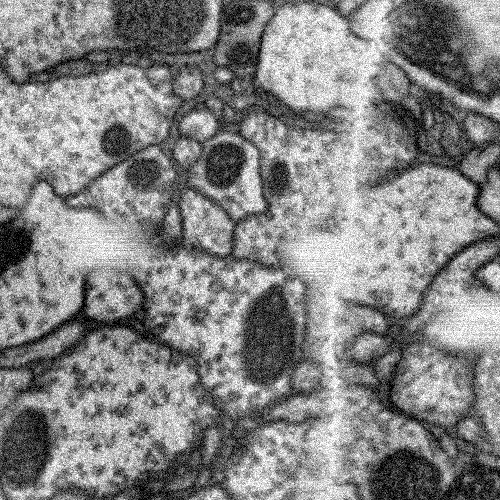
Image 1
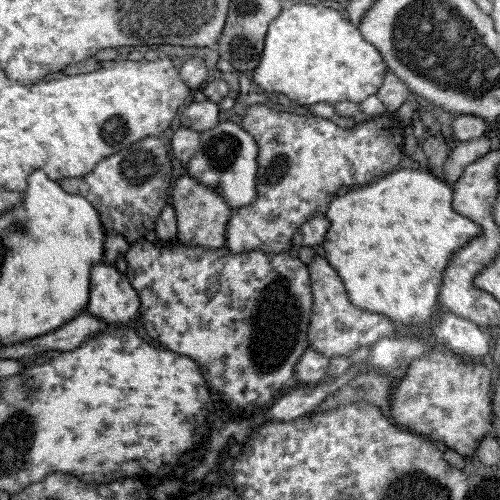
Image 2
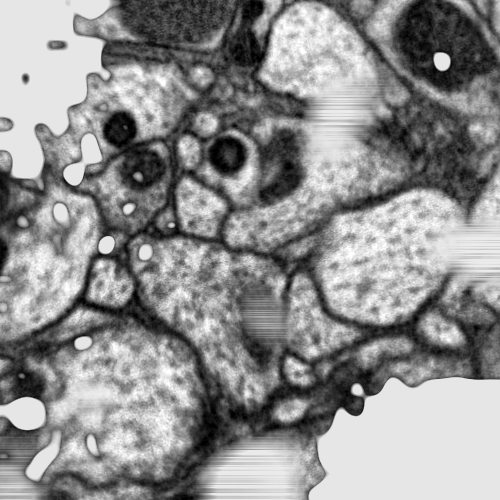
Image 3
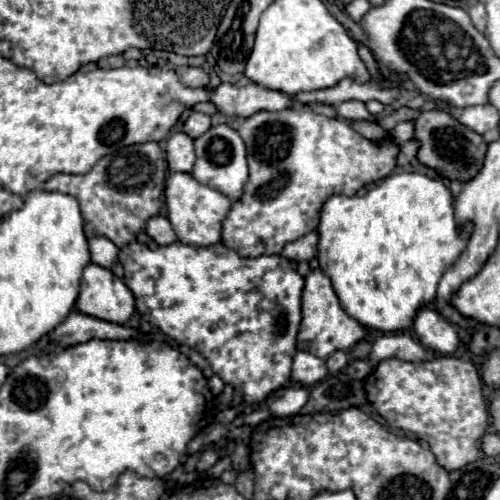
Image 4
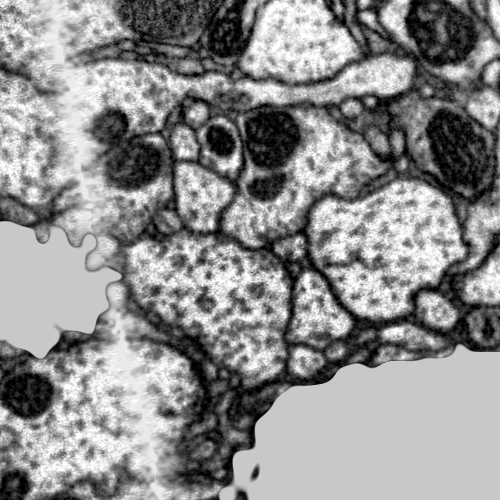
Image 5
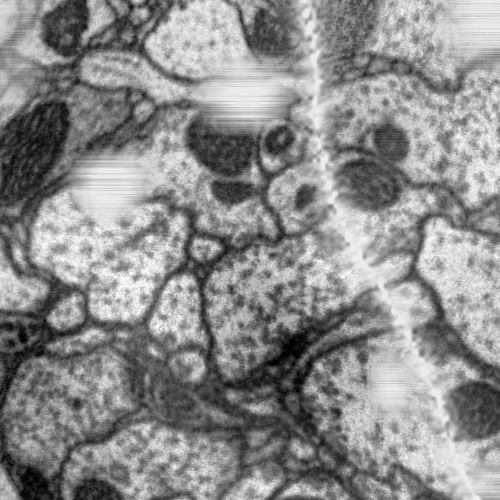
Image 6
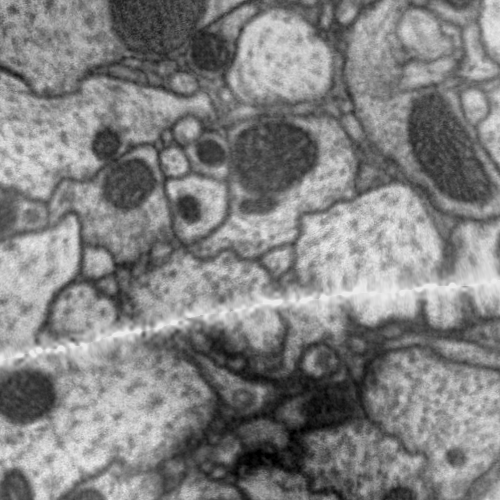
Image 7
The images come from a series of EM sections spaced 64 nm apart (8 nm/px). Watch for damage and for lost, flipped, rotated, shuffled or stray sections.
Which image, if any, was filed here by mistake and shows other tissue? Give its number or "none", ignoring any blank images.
none

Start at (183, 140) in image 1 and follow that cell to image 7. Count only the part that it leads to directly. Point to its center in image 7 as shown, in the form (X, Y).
(173, 162)

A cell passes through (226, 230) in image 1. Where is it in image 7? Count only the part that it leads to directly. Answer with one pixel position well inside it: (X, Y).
(198, 202)

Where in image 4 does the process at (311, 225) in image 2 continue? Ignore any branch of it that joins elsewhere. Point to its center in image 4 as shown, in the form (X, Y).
(302, 250)

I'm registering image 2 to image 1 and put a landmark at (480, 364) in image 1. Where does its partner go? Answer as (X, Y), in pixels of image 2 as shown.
(496, 376)

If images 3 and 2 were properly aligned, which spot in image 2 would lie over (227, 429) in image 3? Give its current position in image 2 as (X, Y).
(225, 426)

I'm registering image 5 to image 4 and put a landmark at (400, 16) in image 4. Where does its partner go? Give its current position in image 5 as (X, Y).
(401, 2)

